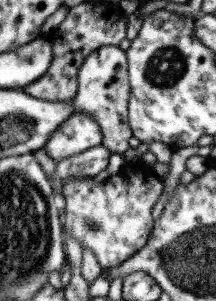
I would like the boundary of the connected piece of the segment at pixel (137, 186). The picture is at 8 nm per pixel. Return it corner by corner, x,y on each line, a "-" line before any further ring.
144,161
126,162
119,173
110,175
105,181
98,182
93,177
65,179
66,206
60,216
63,230
78,241
83,250
94,252
102,269
120,266
146,246
155,223
152,207
163,187
162,178

